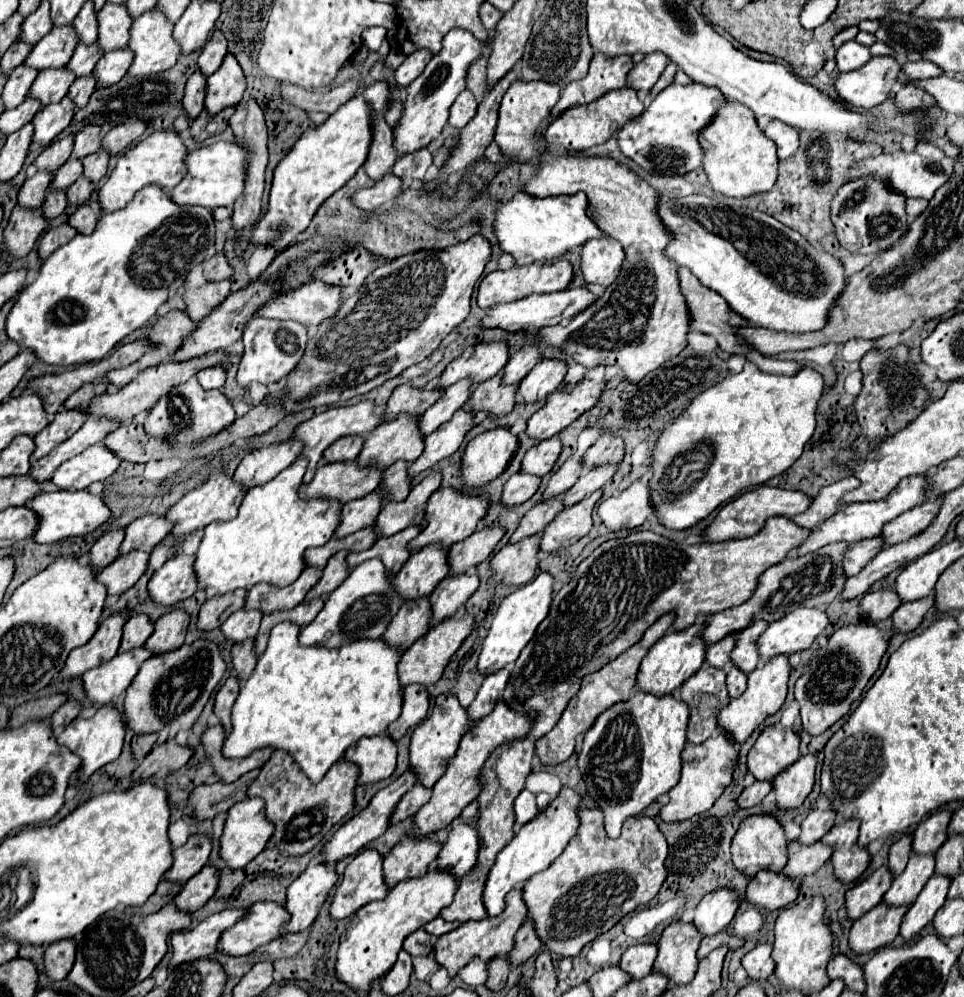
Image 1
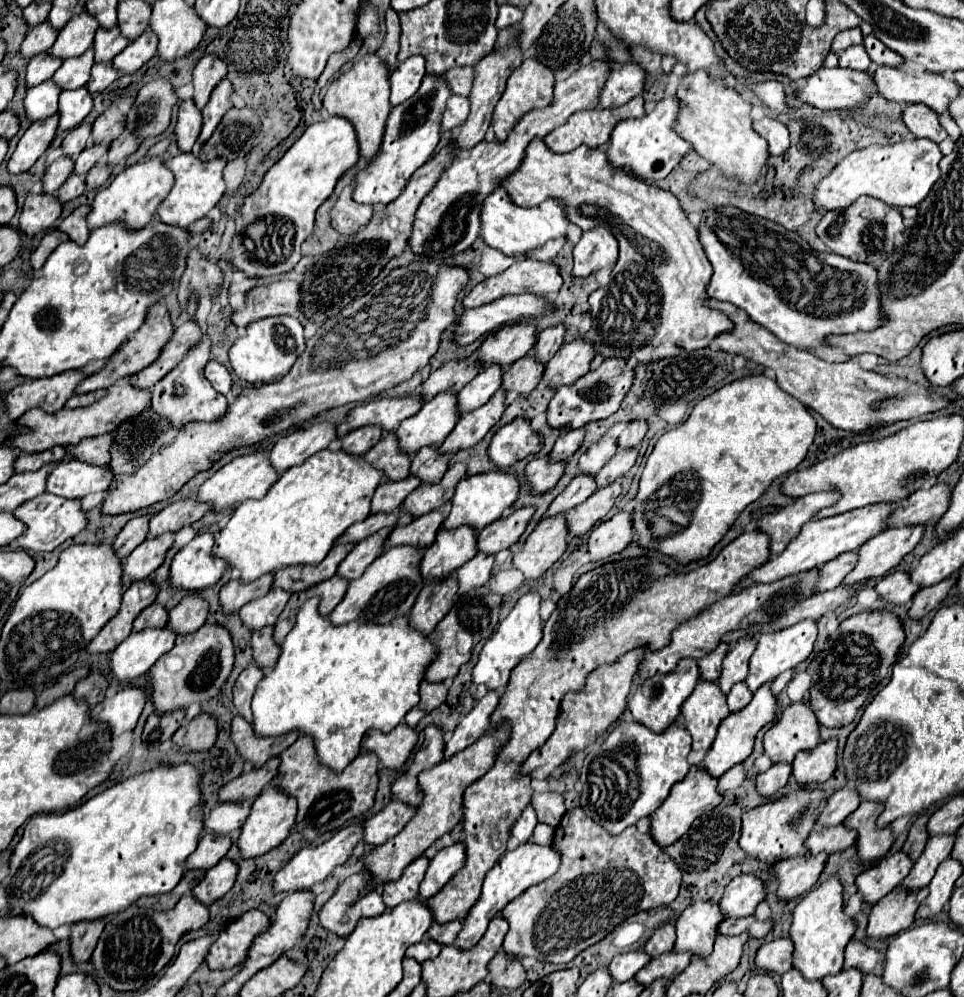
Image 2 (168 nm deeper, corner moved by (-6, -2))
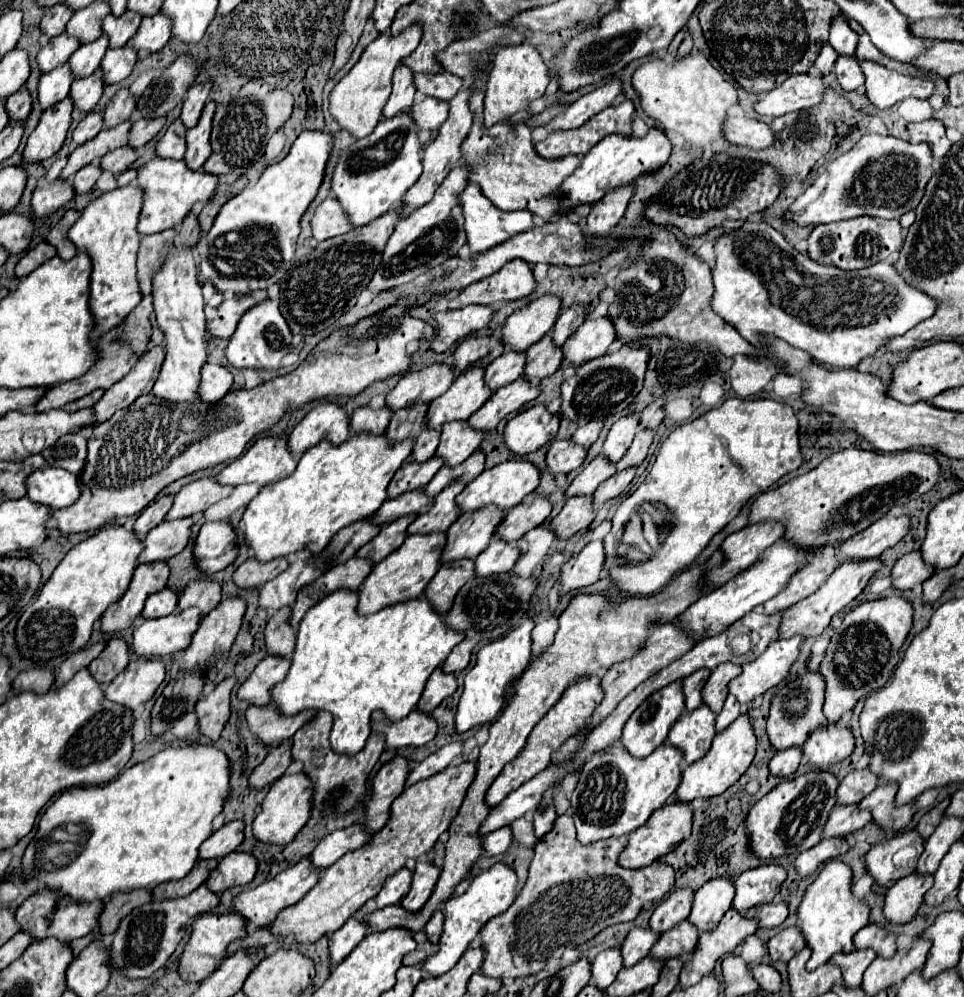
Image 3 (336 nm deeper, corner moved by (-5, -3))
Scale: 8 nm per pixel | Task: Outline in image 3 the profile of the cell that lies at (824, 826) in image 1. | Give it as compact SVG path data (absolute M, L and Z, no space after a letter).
M868 767L866 769L854 769L850 771L838 791L836 791L836 797L838 797L838 805L848 805L848 803L858 803L860 799L864 799L868 793L872 793L872 789L880 783L878 775L872 773Z

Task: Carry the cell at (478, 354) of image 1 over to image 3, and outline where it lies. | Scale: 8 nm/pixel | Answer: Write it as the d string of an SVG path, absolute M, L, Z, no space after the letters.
M542 295L526 307L514 311L506 319L506 327L502 331L506 349L526 351L532 343L542 339L554 327L560 305L562 301L558 295Z

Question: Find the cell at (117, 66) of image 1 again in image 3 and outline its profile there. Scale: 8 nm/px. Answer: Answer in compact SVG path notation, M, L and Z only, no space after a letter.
M160 11L158 15L144 17L140 29L130 41L132 47L136 47L142 55L146 55L160 51L170 37L172 37L172 19Z

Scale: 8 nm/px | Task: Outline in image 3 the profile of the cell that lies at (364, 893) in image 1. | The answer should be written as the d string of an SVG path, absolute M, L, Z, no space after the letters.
M352 917L344 923L344 927L340 927L336 933L332 933L330 935L330 947L328 947L330 967L342 963L348 957L348 953L352 951L352 947L356 947L364 939L366 931L368 931L368 925L358 921L356 917Z

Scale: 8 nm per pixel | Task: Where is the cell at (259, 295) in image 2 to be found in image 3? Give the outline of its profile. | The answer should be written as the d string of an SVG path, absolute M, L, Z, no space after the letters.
M252 291L246 295L232 295L226 301L218 305L216 317L206 325L206 335L208 337L220 337L220 339L230 339L230 335L236 329L236 323L248 311L248 307L254 307L256 303L262 303L266 299L266 291Z

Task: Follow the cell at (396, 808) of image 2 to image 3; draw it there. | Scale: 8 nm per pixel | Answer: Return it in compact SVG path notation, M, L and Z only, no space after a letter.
M356 827L334 831L316 845L316 849L310 853L310 863L316 871L324 871L344 853L360 847L360 843L368 843L368 837L372 835L364 835L364 831L356 831Z

